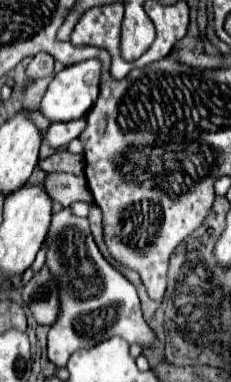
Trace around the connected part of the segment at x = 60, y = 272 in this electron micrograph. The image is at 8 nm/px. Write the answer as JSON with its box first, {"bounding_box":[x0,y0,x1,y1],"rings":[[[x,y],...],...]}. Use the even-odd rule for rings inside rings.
{"bounding_box":[45,209,157,365],"rings":[[[71,209],[53,213],[49,233],[45,237],[47,259],[45,265],[51,269],[59,285],[59,317],[51,325],[47,337],[47,357],[55,365],[67,365],[73,351],[81,347],[93,347],[113,335],[127,343],[149,347],[157,341],[155,331],[143,317],[137,289],[111,267],[101,251],[97,249],[89,231],[89,221],[77,217]]]}

